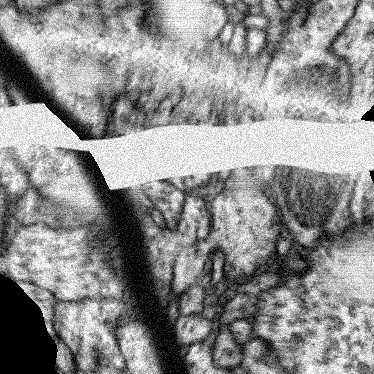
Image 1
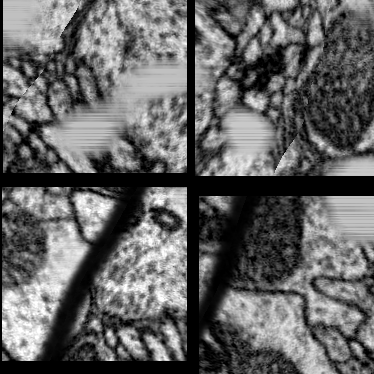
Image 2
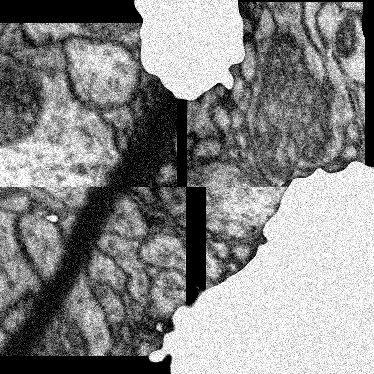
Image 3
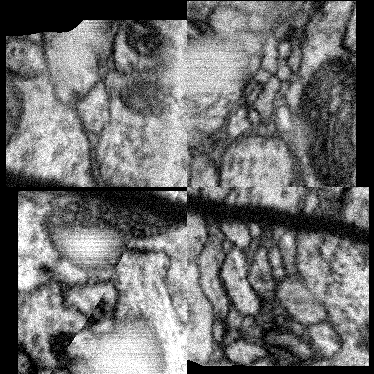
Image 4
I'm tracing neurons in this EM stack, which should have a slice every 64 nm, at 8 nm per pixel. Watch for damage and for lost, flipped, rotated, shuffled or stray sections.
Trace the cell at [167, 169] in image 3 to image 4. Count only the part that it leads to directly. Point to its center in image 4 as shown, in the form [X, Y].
[238, 126]

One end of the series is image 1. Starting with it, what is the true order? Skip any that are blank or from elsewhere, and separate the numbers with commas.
1, 4, 2, 3

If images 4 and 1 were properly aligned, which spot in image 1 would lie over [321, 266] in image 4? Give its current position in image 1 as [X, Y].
[298, 336]

